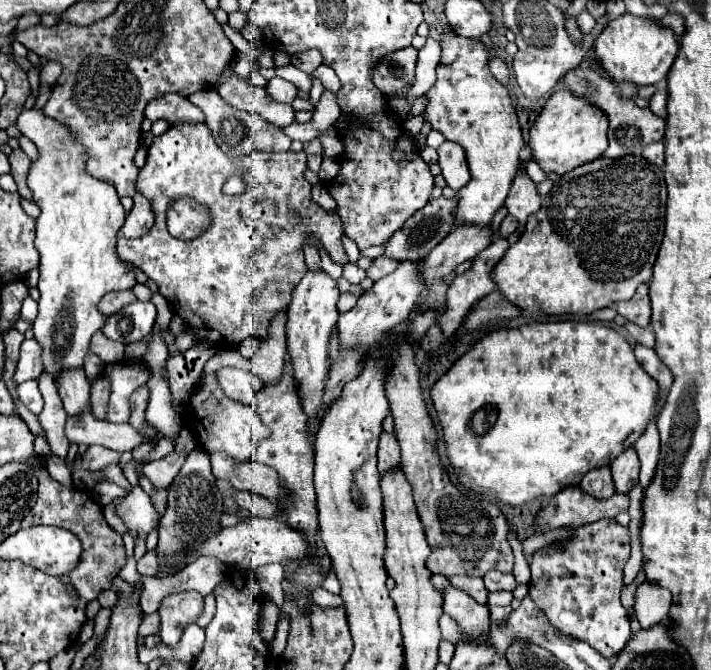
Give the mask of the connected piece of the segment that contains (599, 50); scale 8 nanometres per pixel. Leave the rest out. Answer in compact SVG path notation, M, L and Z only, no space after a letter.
M623 13L613 19L595 41L595 53L601 67L617 81L633 81L637 85L655 85L671 69L679 51L679 43L671 29L661 27L653 17L637 17Z

